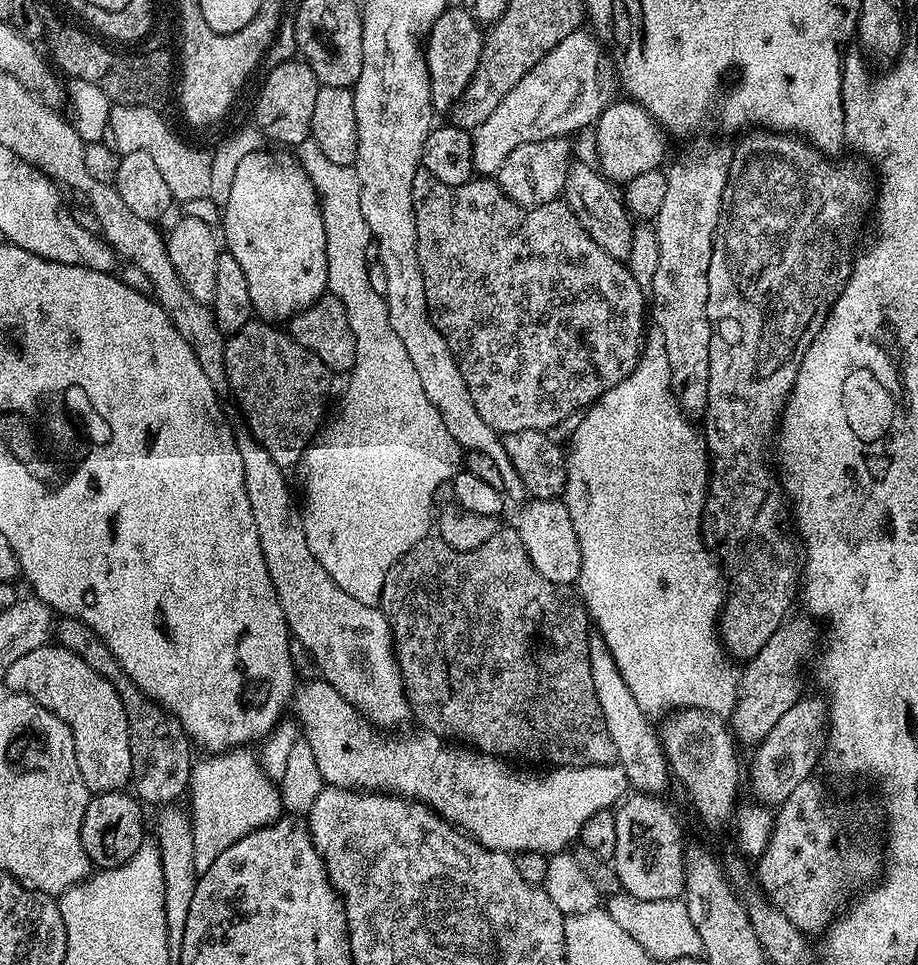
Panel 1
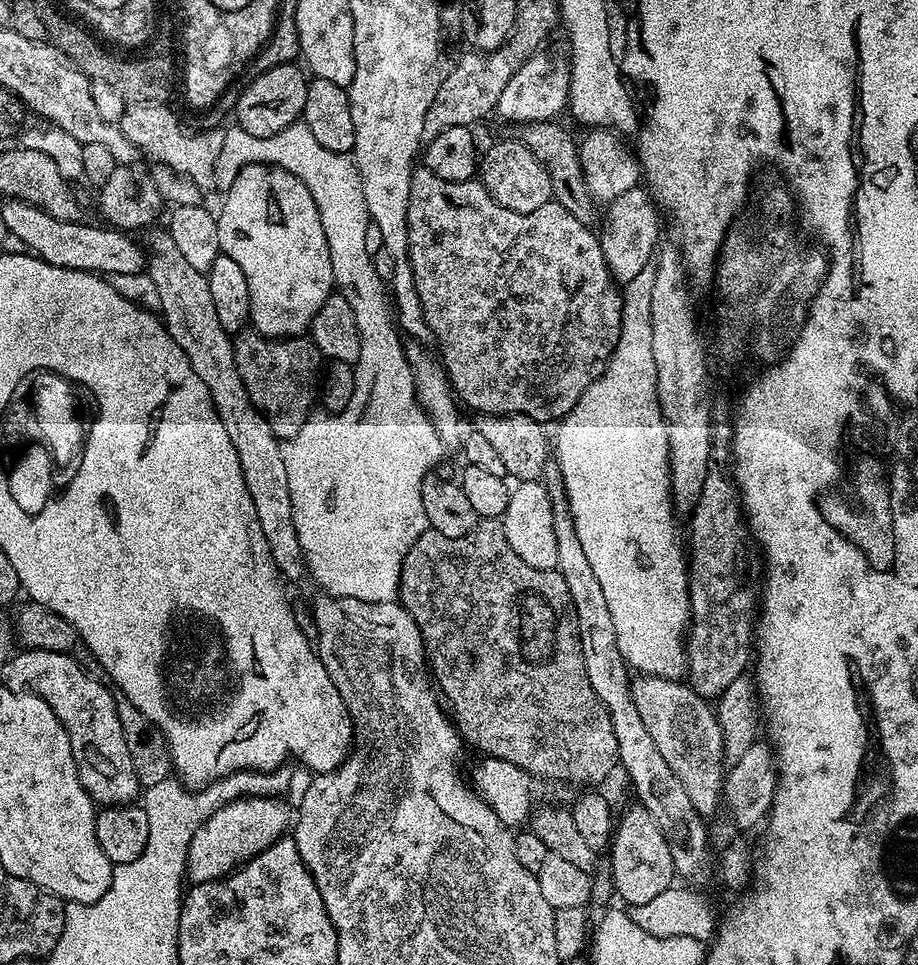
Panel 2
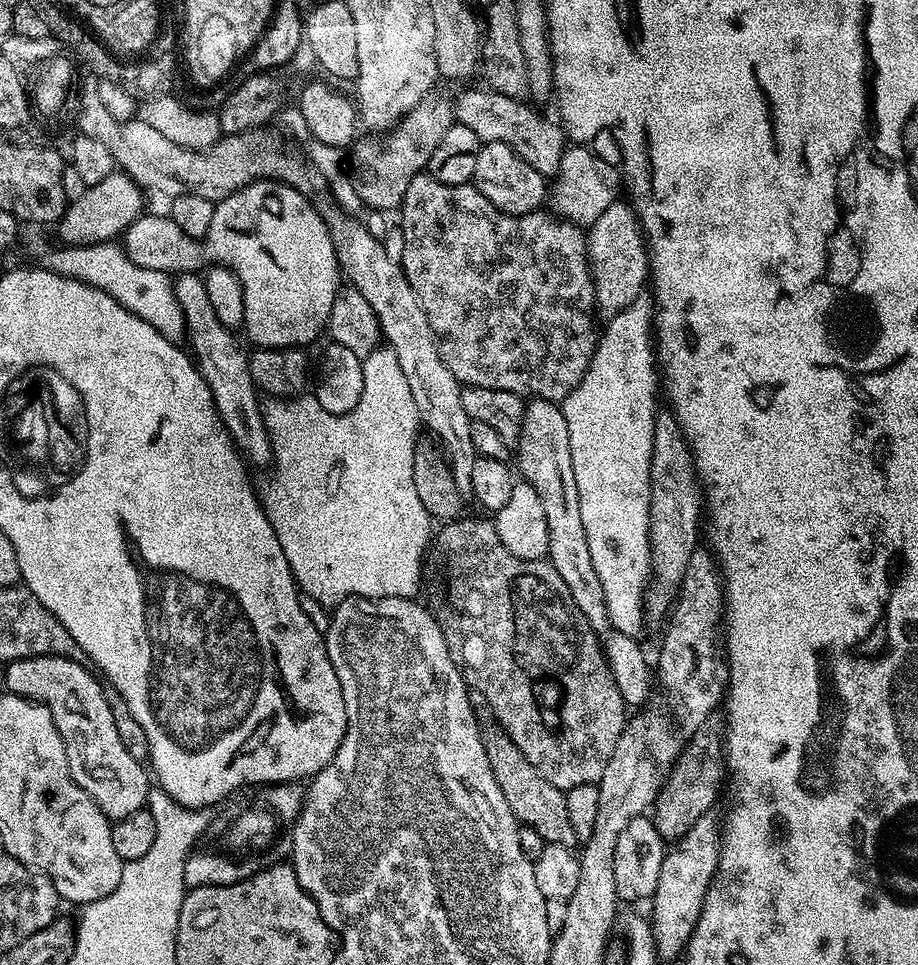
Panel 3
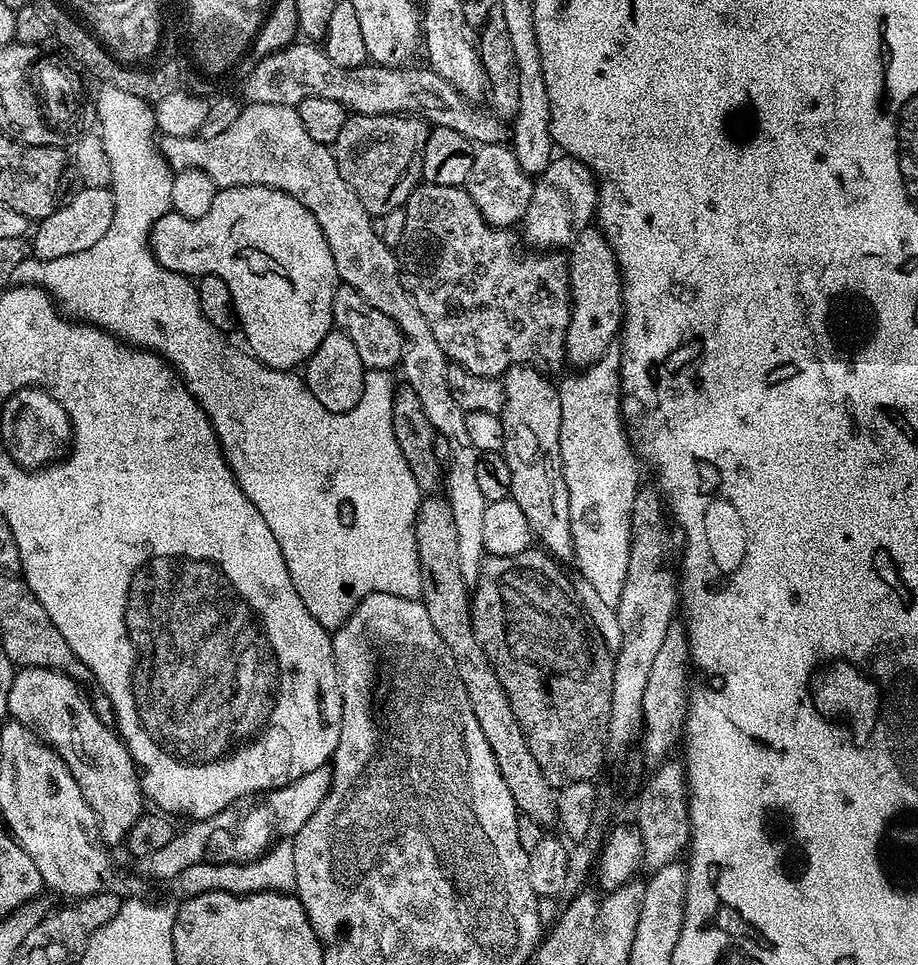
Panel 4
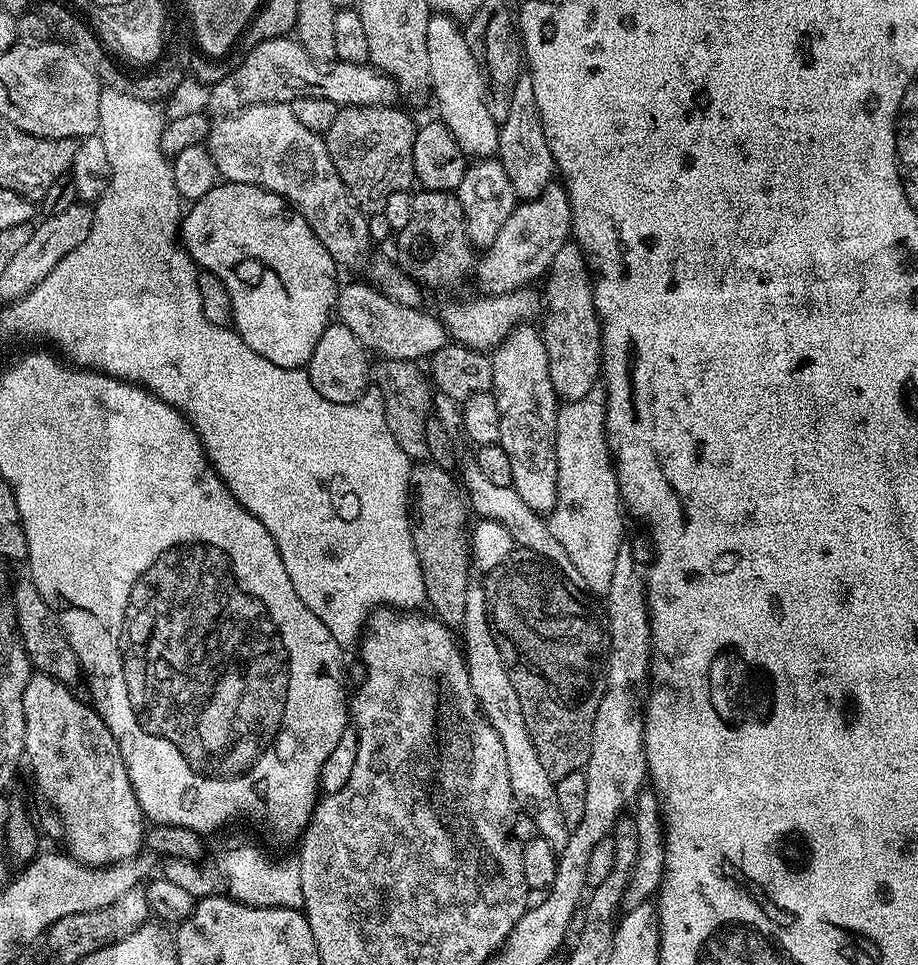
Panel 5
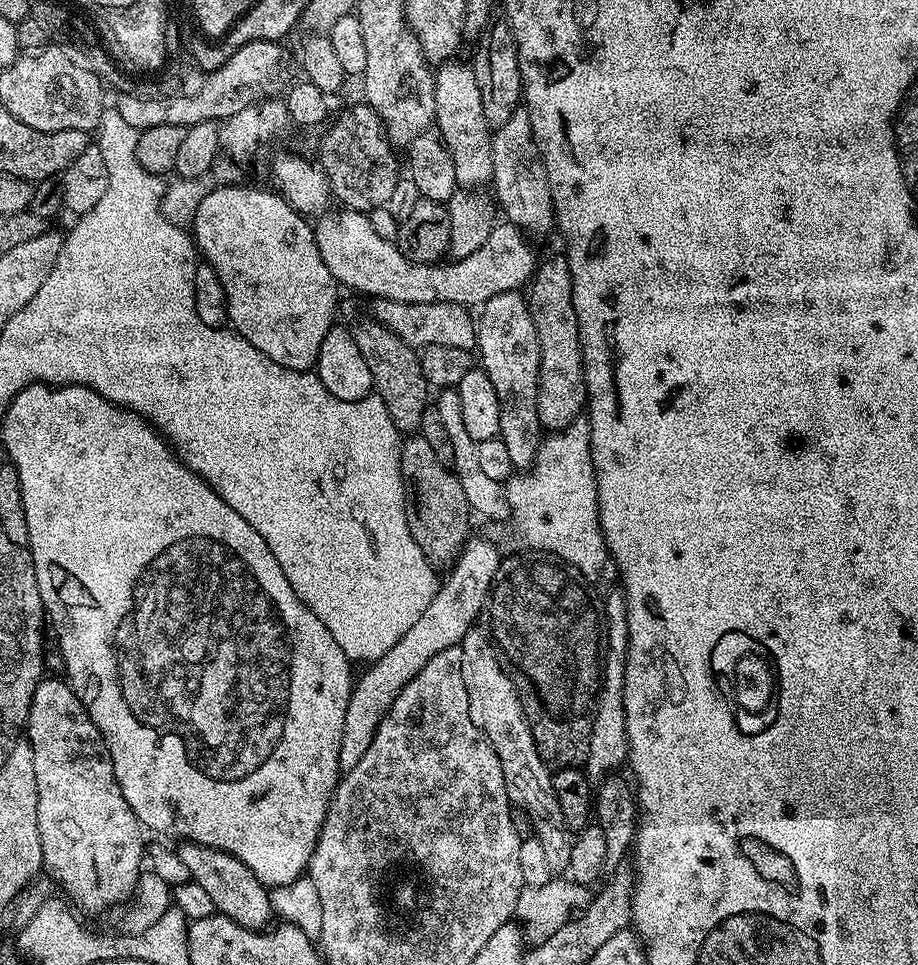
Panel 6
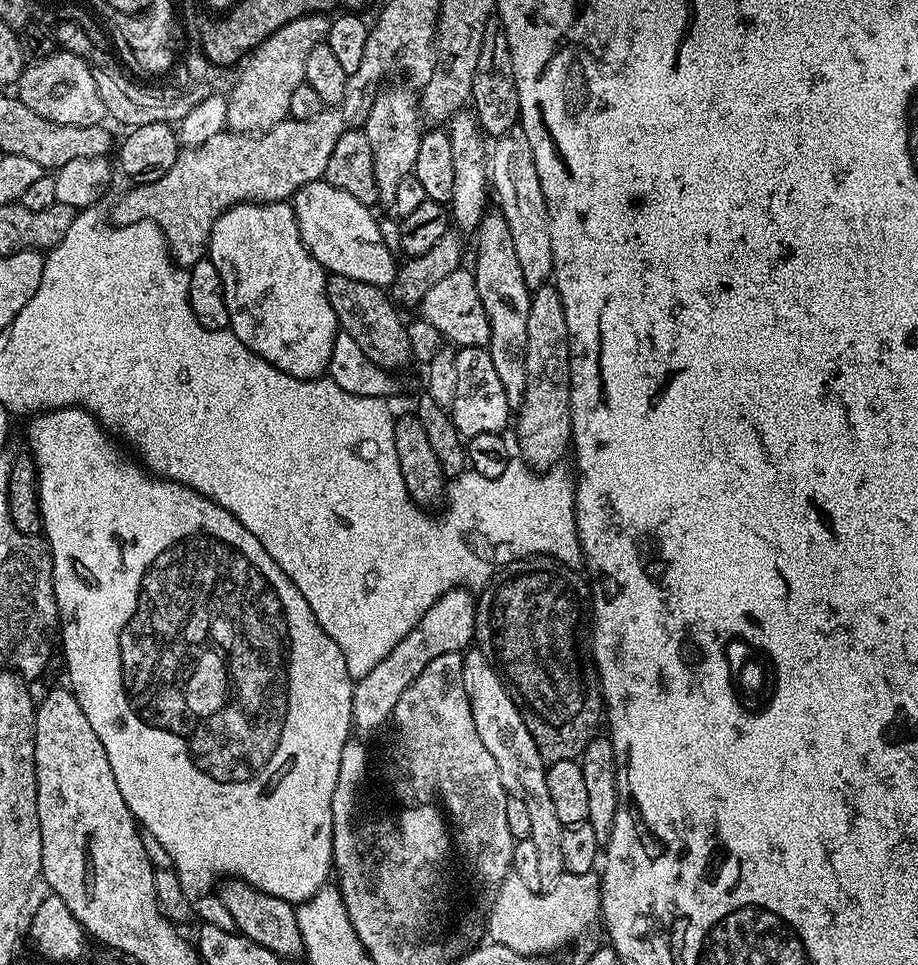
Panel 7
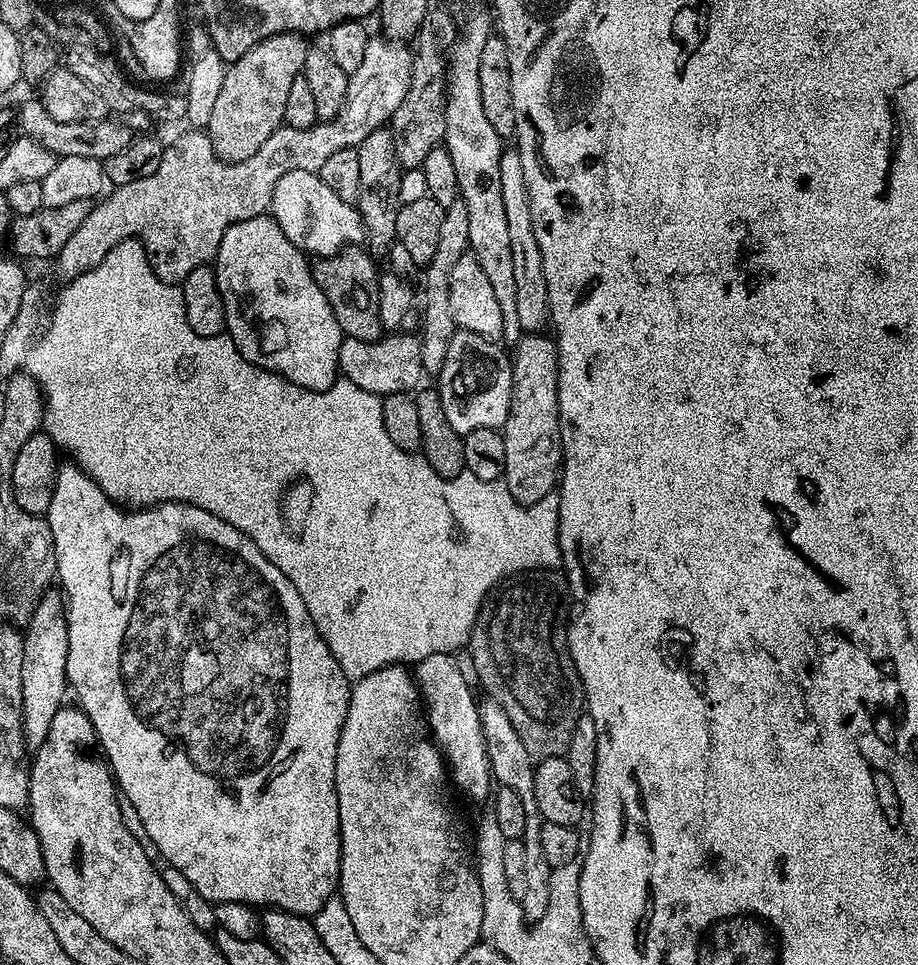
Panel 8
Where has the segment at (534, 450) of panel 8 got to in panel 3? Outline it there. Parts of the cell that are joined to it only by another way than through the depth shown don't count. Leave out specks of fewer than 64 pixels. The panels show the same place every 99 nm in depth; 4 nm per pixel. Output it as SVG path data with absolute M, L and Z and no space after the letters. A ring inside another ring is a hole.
M631 203L611 204L587 229L588 264L592 268L592 281L596 287L595 311L607 318L626 310L634 298L645 291L650 276L648 246L644 239L644 230Z

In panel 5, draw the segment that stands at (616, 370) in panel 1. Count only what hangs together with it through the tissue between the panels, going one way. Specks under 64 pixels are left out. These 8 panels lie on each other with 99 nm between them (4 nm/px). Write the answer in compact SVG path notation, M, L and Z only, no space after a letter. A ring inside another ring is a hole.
M417 191L412 197L410 222L406 222L395 239L395 263L425 289L452 288L467 272L469 275L473 271L474 245L466 234L462 206L453 193ZM525 286L513 292L504 292L501 296L488 296L484 300L456 300L438 312L444 322L444 329L455 343L463 344L465 348L472 348L475 352L487 353L497 348L499 344L519 324L532 322L541 315L542 296L535 287Z

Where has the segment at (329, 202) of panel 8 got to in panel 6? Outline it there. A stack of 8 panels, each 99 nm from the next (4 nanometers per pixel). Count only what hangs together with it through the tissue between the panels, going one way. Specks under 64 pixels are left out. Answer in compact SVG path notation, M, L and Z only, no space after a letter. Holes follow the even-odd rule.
M340 210L337 216L328 215L321 215L314 224L322 262L334 274L337 285L345 284L356 292L365 292L368 298L390 298L407 304L450 302L472 310L498 294L523 289L531 281L538 263L538 255L528 245L529 237L524 229L507 222L497 223L490 238L470 258L419 264L403 256L395 243L368 221L371 219L365 213Z

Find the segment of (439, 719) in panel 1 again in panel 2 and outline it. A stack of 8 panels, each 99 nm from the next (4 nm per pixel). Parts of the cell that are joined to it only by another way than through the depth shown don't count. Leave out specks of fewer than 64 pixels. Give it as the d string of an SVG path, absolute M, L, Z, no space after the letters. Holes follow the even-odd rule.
M484 518L477 523L475 530L469 536L462 538L446 538L446 534L438 534L438 530L428 528L418 538L418 542L414 542L414 546L410 548L404 559L404 566L400 571L400 595L399 603L404 605L404 608L410 614L410 618L414 618L414 622L418 626L418 630L424 639L424 654L426 657L427 667L430 669L431 675L434 677L435 687L438 689L439 695L448 699L447 707L452 707L450 719L456 725L463 743L469 749L477 748L478 751L484 752L485 757L494 760L505 760L513 763L522 770L526 770L533 778L540 776L544 780L561 780L564 784L586 784L582 786L600 786L600 783L611 774L612 771L617 771L620 755L618 754L618 738L614 736L614 726L610 722L610 714L606 710L606 706L598 698L598 694L594 694L594 686L590 686L590 677L586 674L586 662L582 658L582 650L580 649L580 635L576 633L576 615L574 614L574 602L570 598L570 590L566 590L566 582L562 578L562 574L555 570L538 570L534 566L526 566L526 562L522 562L522 558L518 558L518 554L514 554L514 550L510 550L510 542L506 542L506 534L504 533L503 523L496 518Z

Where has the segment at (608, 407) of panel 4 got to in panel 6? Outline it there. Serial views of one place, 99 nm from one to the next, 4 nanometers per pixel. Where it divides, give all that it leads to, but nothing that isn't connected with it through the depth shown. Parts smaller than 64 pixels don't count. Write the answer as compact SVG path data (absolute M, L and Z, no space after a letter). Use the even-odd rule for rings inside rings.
M577 418L570 426L551 433L541 443L536 463L531 468L513 475L512 479L507 481L506 497L511 512L510 524L516 527L516 532L520 535L521 542L524 543L521 545L525 549L550 552L554 556L560 556L585 578L600 576L604 572L604 567L609 567L608 547L600 529L596 471L590 458L590 434L587 419Z

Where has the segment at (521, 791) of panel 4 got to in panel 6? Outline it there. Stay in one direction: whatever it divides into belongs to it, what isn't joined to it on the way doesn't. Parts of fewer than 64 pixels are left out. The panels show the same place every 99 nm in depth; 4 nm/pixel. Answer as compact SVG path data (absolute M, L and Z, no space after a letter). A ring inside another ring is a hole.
M419 434L403 437L400 446L400 473L404 483L404 509L410 534L414 534L414 542L418 542L422 554L431 562L433 568L447 569L455 564L470 536L470 509L465 491L459 486L453 469L438 462L433 448L426 442L426 438Z

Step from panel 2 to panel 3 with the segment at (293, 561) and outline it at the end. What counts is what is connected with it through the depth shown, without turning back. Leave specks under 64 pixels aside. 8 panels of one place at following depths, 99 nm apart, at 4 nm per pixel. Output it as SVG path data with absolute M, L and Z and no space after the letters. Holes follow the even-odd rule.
M177 275L172 289L184 315L187 347L196 361L196 369L210 386L214 406L224 420L226 430L232 436L232 443L236 445L241 457L249 465L271 465L272 440L269 438L268 428L264 424L262 402L256 398L258 389L250 374L249 353L243 352L236 345L236 340L232 337L235 336L233 329L222 326L222 322L218 322L218 317L214 315L214 309L210 306L210 297L207 296L204 289L203 279L199 275Z

